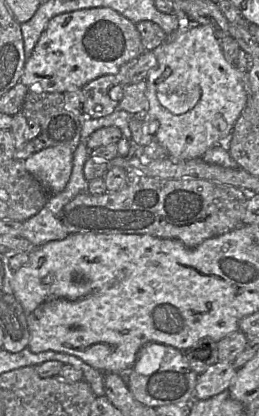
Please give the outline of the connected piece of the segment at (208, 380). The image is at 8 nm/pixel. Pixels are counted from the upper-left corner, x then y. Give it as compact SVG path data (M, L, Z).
M218 362L198 375L194 400L205 400L227 391L233 383L237 369L232 363Z

